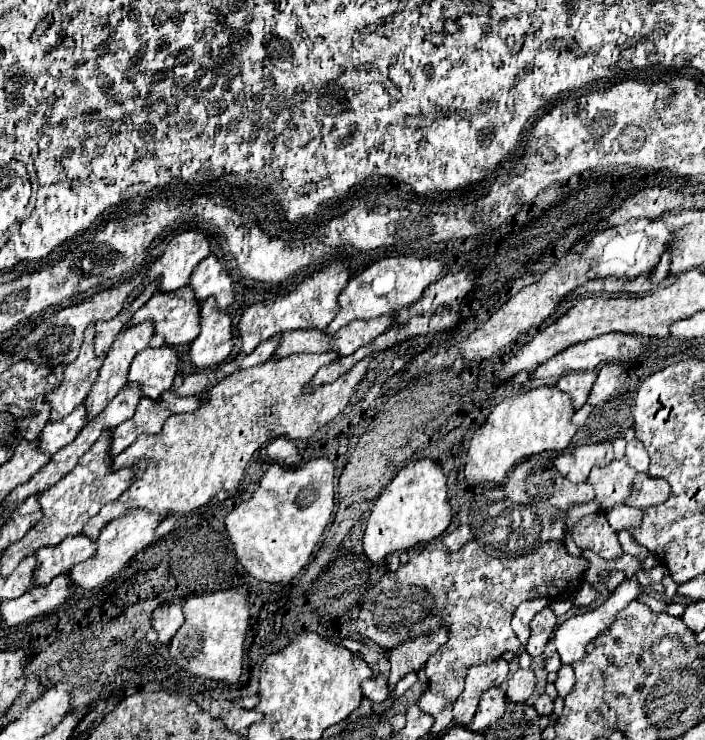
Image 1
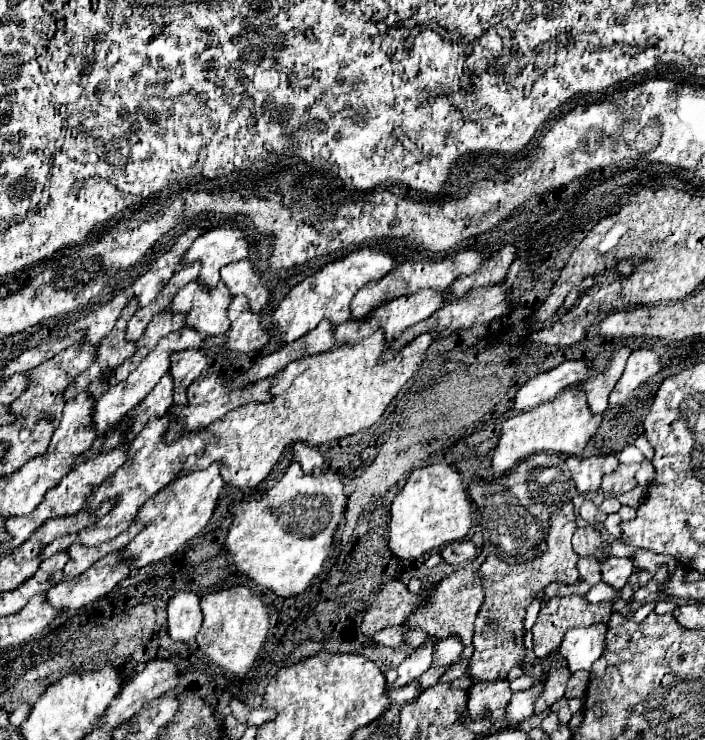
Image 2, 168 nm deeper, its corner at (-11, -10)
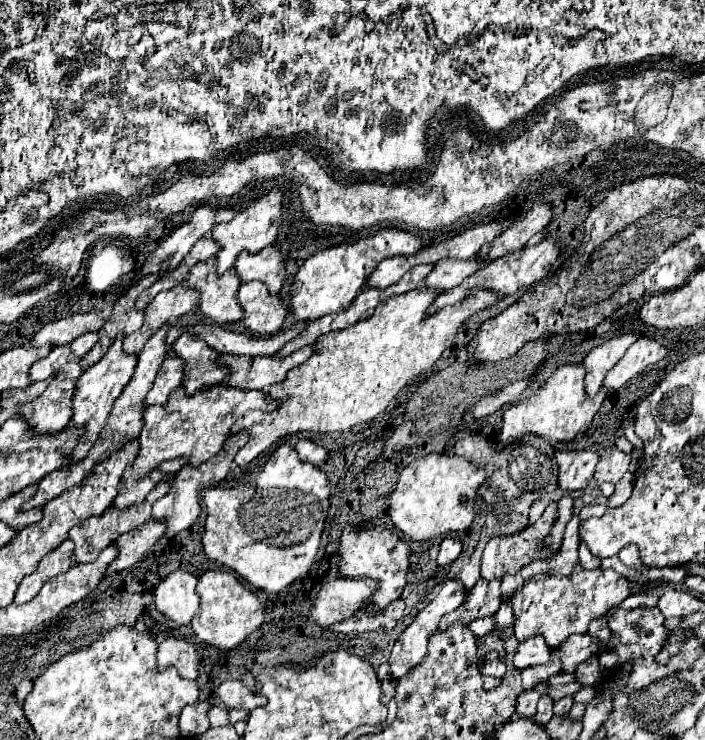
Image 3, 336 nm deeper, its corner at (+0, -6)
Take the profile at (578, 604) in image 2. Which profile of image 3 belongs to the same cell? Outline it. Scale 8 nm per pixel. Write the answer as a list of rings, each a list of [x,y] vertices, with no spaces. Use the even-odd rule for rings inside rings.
[[[577,564],[575,570],[565,578],[537,574],[529,582],[525,582],[521,592],[511,598],[515,612],[515,638],[519,642],[525,642],[533,636],[543,636],[549,646],[559,646],[571,634],[585,634],[587,624],[593,618],[607,614],[611,608],[617,608],[629,594],[631,592],[627,578],[613,570],[583,570]]]

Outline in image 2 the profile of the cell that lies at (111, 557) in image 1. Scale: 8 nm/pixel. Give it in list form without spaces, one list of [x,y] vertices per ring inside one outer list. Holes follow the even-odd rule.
[[[210,464],[206,470],[188,472],[180,476],[176,482],[170,482],[156,496],[152,496],[136,516],[136,522],[146,524],[144,530],[124,548],[122,556],[132,558],[136,568],[148,566],[164,556],[172,556],[182,544],[186,544],[192,536],[196,536],[210,520],[216,508],[216,500],[224,488],[224,480],[220,476],[220,464]]]

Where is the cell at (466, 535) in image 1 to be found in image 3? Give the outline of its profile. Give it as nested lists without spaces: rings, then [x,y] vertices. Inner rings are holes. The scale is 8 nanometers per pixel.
[[[445,538],[439,546],[439,556],[437,556],[437,564],[445,566],[451,564],[453,560],[457,560],[461,554],[461,540],[457,538]]]

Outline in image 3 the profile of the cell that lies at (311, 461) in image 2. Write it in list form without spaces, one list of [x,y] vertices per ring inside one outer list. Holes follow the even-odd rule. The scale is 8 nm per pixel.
[[[301,440],[297,446],[295,446],[295,450],[297,450],[297,454],[299,454],[299,458],[301,460],[305,460],[305,462],[309,462],[309,464],[321,464],[323,460],[325,460],[325,448],[323,446],[319,446],[319,444],[315,444],[313,440]]]

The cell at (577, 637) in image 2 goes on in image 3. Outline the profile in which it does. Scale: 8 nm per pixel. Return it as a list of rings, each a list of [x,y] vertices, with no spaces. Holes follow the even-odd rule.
[[[535,636],[535,638],[519,644],[513,664],[515,664],[519,670],[531,668],[531,666],[549,662],[549,660],[551,660],[551,654],[553,654],[553,648],[549,648],[549,646],[545,644],[543,636]]]

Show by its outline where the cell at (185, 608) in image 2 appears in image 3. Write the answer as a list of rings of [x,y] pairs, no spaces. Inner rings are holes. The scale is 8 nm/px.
[[[173,572],[165,576],[155,590],[155,608],[179,626],[187,626],[199,608],[199,596],[195,594],[197,576],[189,572]]]

